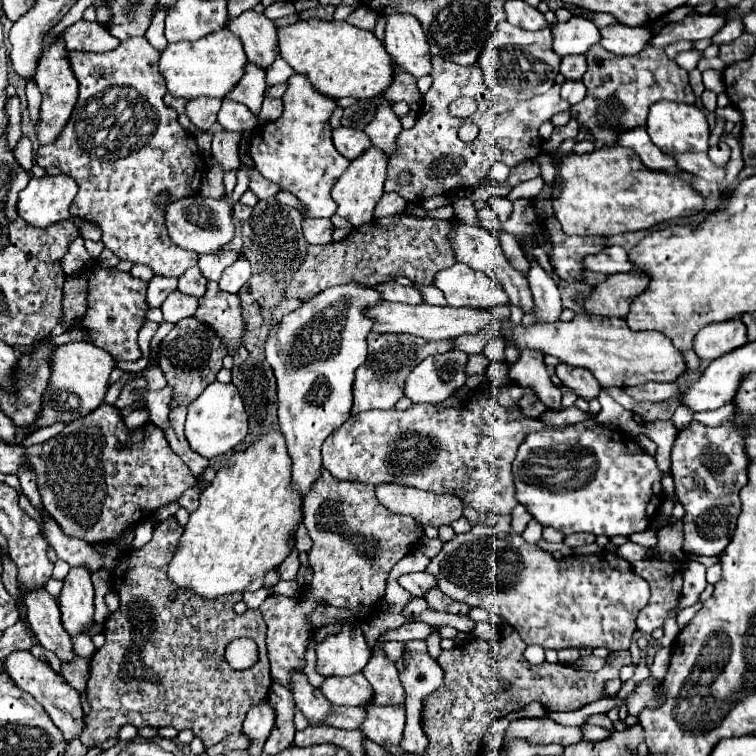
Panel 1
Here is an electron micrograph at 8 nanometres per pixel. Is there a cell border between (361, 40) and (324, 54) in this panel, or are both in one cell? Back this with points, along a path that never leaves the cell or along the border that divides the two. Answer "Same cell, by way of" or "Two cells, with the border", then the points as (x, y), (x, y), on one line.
Same cell, by way of (323, 50)

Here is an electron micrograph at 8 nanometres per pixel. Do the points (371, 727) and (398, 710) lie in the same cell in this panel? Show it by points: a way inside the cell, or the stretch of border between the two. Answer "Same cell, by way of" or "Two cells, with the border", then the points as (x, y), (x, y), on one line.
Same cell, by way of (376, 712)

